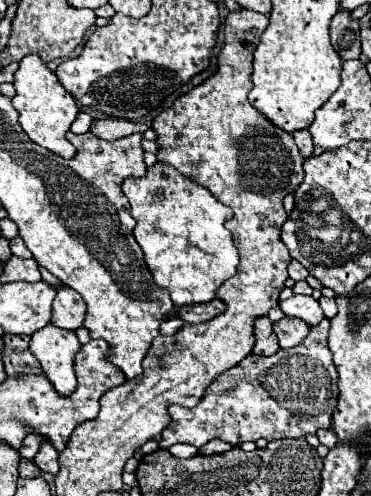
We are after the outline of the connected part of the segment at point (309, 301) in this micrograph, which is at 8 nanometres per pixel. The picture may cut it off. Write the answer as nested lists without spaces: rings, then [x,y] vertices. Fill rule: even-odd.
[[[295,294],[295,296],[287,298],[287,300],[281,300],[279,306],[285,312],[285,316],[303,318],[307,324],[319,324],[319,320],[325,318],[321,308],[319,308],[319,302],[313,296]]]

